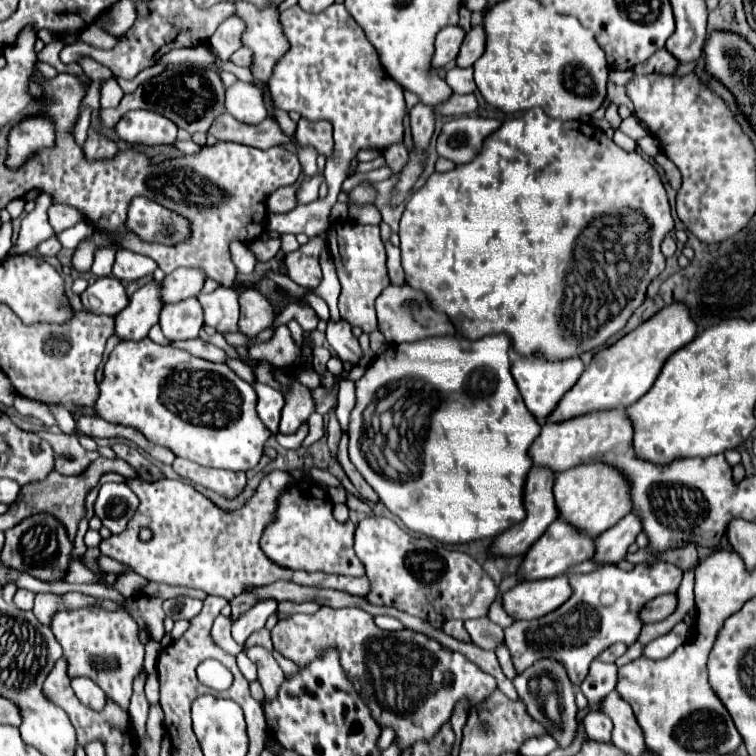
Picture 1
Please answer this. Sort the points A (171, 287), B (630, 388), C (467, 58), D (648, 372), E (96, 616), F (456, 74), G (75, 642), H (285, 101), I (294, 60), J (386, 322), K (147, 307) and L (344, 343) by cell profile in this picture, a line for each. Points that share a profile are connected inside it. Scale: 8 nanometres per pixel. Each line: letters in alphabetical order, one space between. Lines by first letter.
A
B D
C
E G
F
H I
J
K
L

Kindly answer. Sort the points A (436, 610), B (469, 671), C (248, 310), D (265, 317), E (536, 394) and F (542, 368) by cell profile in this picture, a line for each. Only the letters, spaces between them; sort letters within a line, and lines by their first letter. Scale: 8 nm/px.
A
B
C D
E F

